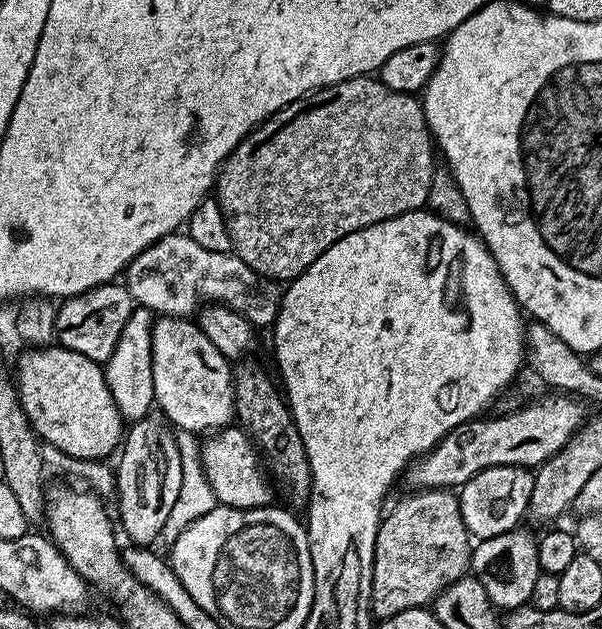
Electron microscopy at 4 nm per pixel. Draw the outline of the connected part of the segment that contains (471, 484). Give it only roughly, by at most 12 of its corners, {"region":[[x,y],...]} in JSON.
{"region":[[488,467],[457,490],[471,538],[519,528],[534,473]]}

